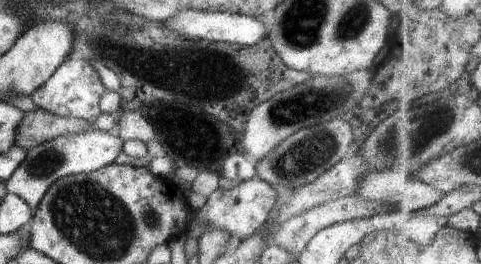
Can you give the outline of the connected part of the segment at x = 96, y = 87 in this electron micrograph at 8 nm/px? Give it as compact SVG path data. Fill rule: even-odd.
M68 57L30 96L35 105L44 111L65 118L84 119L92 124L100 115L99 99L104 90L100 77L88 60Z

